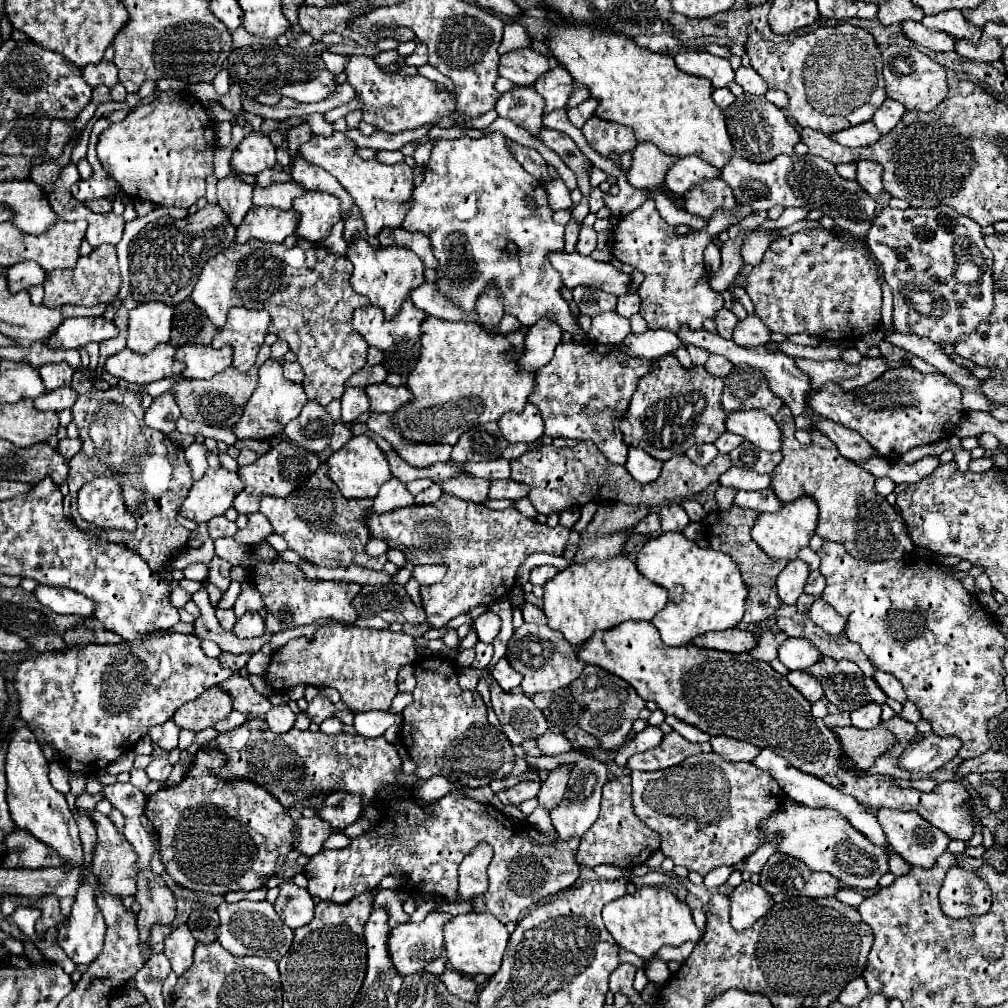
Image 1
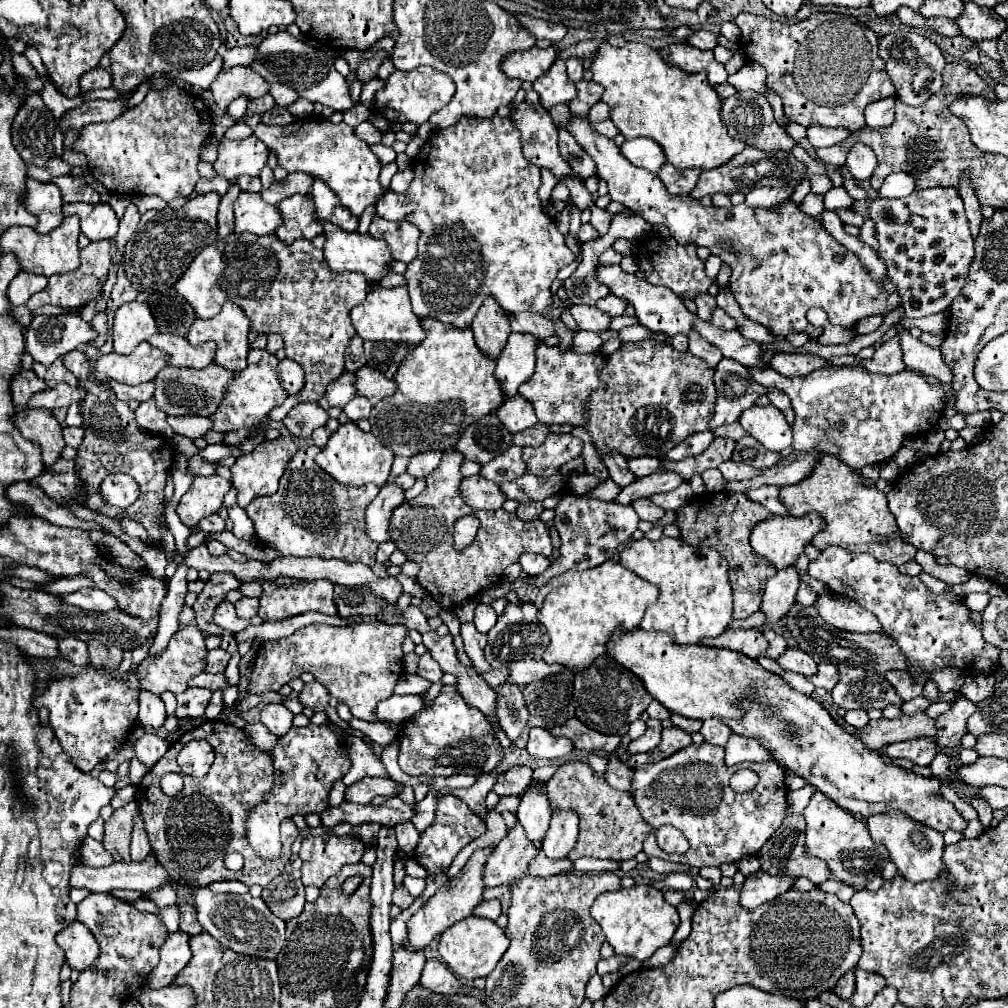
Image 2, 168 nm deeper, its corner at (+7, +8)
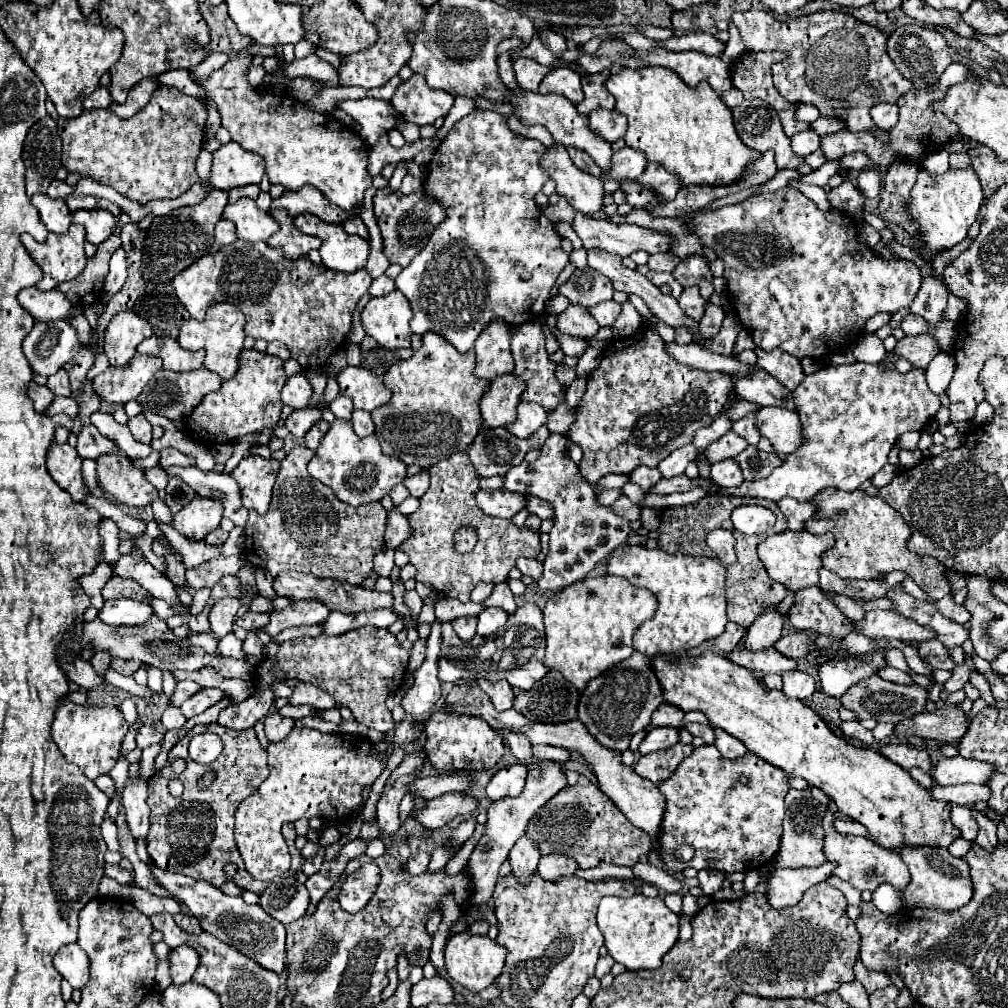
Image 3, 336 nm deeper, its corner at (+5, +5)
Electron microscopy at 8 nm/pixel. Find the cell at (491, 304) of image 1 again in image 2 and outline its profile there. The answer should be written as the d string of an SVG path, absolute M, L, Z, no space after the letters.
M486 298L480 306L478 314L472 320L472 332L482 352L490 358L498 358L512 330L508 324L508 314L500 308L494 298Z

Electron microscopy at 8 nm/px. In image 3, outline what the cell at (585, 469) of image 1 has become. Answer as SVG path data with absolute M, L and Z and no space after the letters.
M730 429L726 435L722 435L718 441L714 441L714 445L710 445L710 449L706 449L706 459L710 463L730 459L730 457L736 457L738 453L742 453L746 447L748 447L746 439Z

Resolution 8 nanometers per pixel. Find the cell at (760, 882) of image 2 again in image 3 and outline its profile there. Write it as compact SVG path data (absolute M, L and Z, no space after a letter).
M826 861L824 865L812 869L776 869L768 881L770 905L778 909L796 905L810 887L826 881L832 875L834 865L836 863Z

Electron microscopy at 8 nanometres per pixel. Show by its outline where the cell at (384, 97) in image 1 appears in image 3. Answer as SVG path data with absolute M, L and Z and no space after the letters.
M414 73L408 81L404 81L396 89L390 103L402 115L404 121L422 127L422 125L434 125L436 119L446 117L450 107L454 105L454 97L430 89L426 85L426 79Z

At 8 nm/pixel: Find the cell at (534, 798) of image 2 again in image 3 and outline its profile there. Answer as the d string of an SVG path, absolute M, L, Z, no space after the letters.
M522 837L512 847L508 861L510 861L512 875L516 877L516 881L520 885L526 885L538 867L540 853L538 853L538 849L534 849L534 843L528 837Z

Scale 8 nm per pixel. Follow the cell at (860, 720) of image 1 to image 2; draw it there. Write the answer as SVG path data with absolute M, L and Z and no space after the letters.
M858 708L858 710L848 710L844 720L854 728L864 728L870 718L868 718L868 712L864 708Z

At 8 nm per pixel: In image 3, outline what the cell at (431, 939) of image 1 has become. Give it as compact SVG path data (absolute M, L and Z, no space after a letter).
M536 761L528 765L528 777L526 777L526 787L518 797L504 797L494 801L488 807L488 821L486 821L486 831L480 837L466 869L472 877L472 885L474 885L474 895L472 895L472 905L484 905L494 891L496 879L498 879L498 871L500 865L508 859L508 853L512 849L512 845L522 837L530 817L534 817L534 813L546 803L550 801L560 789L564 789L566 783L566 775L564 775L564 765L556 763L556 761Z

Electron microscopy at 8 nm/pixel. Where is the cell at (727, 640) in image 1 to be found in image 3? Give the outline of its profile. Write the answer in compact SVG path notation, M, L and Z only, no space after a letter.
M734 649L732 653L728 653L728 659L740 667L746 667L752 671L762 671L762 673L784 675L786 671L796 669L796 661L778 653L776 649L770 649L766 653L746 653L746 649Z

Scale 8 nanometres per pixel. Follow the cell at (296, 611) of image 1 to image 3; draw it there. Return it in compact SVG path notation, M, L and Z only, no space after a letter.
M294 601L282 611L274 611L270 615L270 623L264 627L264 631L270 637L276 637L288 627L300 627L300 625L318 625L326 621L330 615L330 609L322 605L320 601Z

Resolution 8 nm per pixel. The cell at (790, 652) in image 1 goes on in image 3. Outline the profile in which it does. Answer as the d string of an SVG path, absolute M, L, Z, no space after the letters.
M794 671L794 673L788 673L786 677L782 677L784 685L782 685L782 693L786 697L794 697L794 699L806 699L814 693L814 679L808 675L808 673L802 673L802 671Z

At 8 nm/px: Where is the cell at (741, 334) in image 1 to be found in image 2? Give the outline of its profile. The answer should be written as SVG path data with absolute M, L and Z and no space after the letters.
M716 308L716 310L714 310L712 324L718 326L718 328L722 328L722 330L732 330L732 318L730 318L722 308Z

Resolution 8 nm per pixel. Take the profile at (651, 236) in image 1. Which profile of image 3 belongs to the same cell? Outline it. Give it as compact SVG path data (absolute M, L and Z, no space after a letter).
M688 257L688 259L682 259L678 263L678 267L674 269L672 273L678 283L682 287L690 287L690 285L698 285L700 287L700 295L702 299L710 299L710 295L714 293L714 287L712 287L712 271L708 267L708 261L704 257Z

